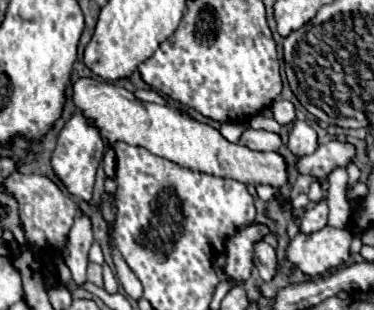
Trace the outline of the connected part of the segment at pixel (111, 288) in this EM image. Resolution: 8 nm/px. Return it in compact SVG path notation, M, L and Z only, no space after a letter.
M104 264L104 290L108 294L116 294L118 292L118 280L114 278L114 274L112 274L108 264Z

